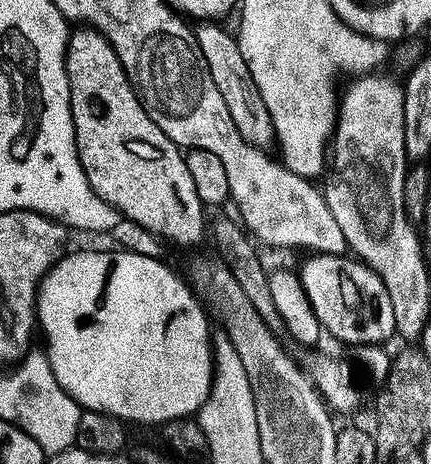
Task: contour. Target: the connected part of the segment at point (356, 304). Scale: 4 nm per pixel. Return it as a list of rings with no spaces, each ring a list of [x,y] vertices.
[[[316,254],[308,259],[311,260],[301,270],[304,291],[328,336],[331,334],[351,347],[375,347],[396,338],[392,298],[377,272],[355,257]]]

